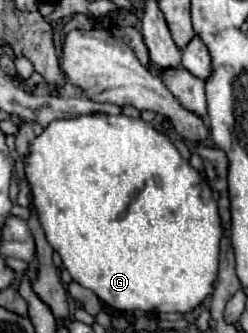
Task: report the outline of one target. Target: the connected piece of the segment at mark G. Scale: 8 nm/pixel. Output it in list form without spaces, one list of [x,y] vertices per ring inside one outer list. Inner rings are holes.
[[[81,115],[55,119],[29,145],[29,165],[25,173],[49,245],[61,255],[71,277],[81,287],[91,289],[107,307],[115,311],[137,309],[147,313],[157,309],[163,313],[187,313],[203,303],[215,289],[219,241],[223,235],[217,201],[213,199],[209,183],[151,123],[127,115]],[[179,187],[187,187],[187,191],[191,191],[195,207],[179,207]]]

